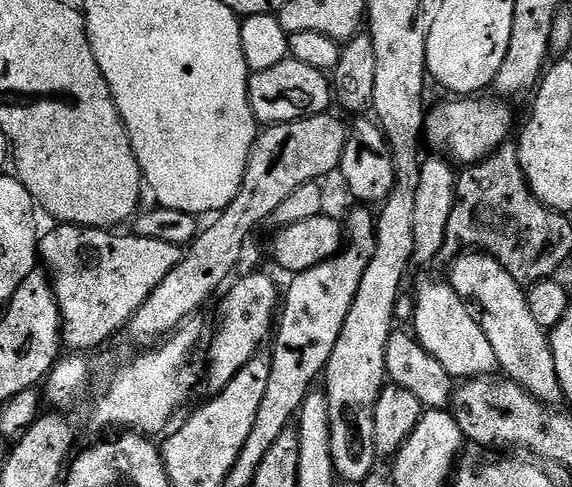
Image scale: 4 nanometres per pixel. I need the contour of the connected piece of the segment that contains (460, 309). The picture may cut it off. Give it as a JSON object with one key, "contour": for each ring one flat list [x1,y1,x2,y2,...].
{"contour":[[426,281,414,297,413,336,455,379,473,379,491,376,498,369,496,351,488,343,482,324,469,305,450,284,440,281]]}

